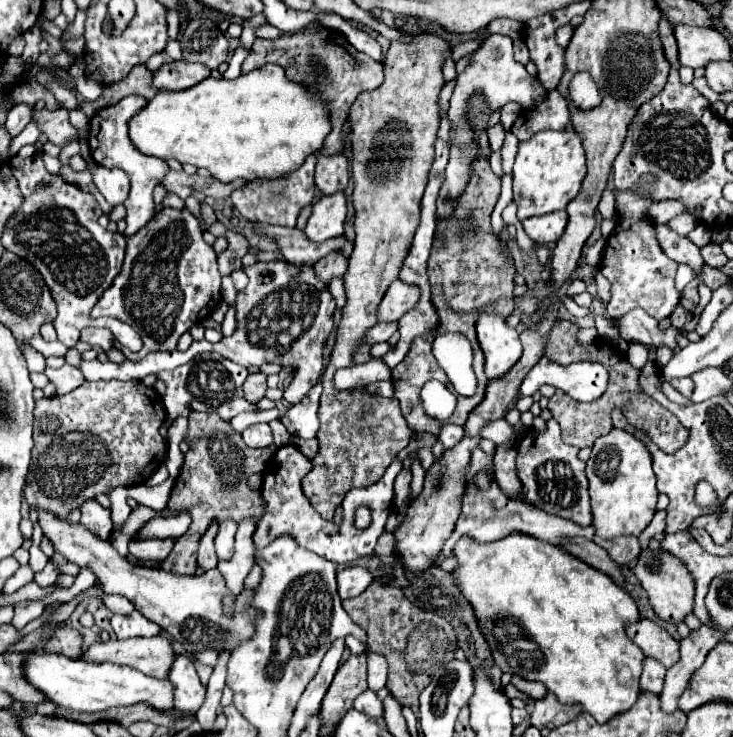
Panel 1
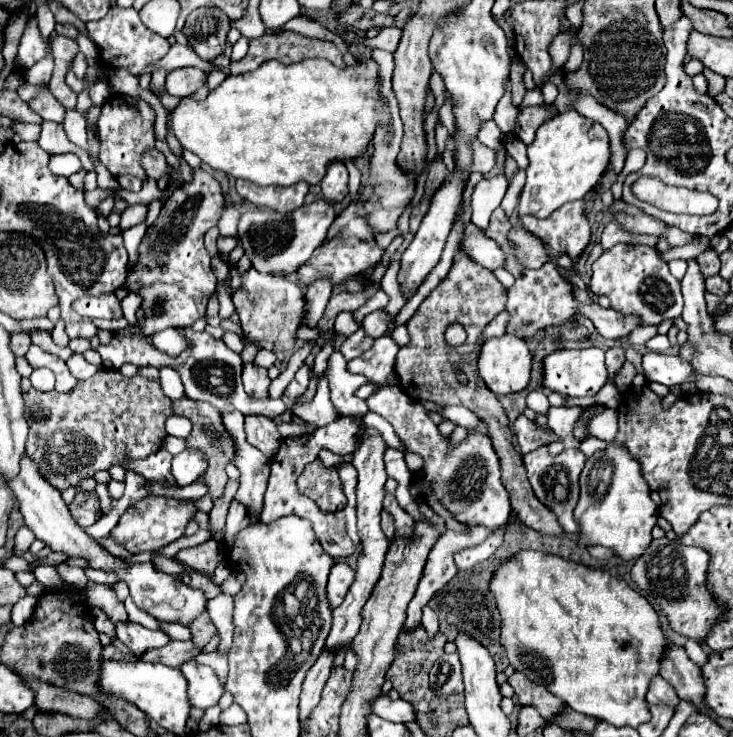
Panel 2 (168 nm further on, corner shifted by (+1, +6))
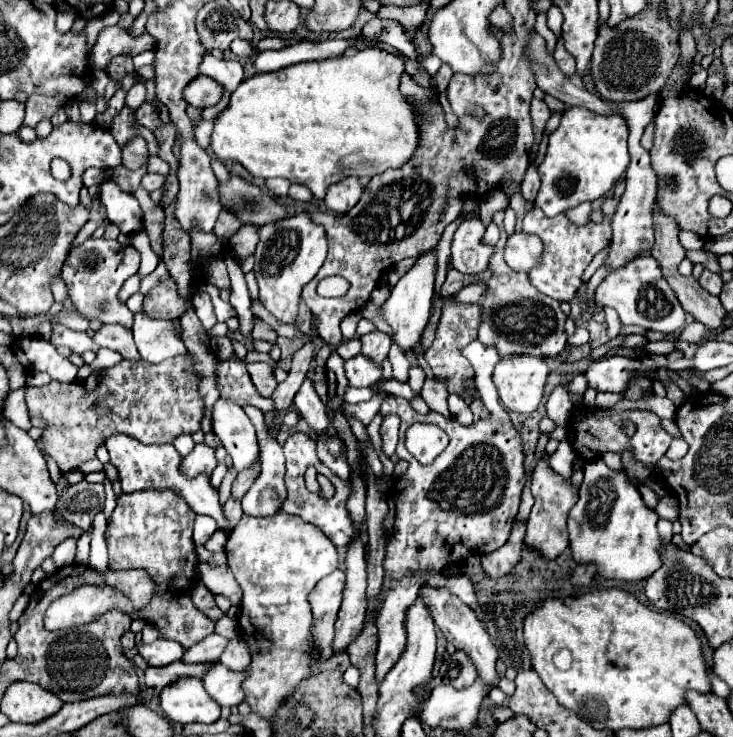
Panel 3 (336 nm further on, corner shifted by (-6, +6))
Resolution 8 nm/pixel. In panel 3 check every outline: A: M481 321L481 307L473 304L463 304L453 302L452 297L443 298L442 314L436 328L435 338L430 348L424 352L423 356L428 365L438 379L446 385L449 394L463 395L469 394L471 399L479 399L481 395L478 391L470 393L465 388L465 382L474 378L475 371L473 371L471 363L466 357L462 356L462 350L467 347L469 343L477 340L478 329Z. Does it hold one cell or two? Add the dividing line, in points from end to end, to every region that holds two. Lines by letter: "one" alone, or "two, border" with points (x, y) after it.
A: one

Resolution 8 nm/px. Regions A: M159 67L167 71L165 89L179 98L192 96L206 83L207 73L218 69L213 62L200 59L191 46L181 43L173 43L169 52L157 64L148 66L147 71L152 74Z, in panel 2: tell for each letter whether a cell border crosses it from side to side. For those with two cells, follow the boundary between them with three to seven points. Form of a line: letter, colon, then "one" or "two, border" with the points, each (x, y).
A: two, border (167, 72), (180, 66), (194, 66), (206, 73)

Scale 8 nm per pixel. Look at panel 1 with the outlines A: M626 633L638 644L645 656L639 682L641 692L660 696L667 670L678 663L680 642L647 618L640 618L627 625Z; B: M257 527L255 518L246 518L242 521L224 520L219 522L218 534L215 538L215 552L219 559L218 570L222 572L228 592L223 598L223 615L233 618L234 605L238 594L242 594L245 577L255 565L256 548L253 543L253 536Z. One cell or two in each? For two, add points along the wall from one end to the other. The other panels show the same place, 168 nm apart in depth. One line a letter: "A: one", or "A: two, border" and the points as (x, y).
A: two, border (645, 657), (652, 656), (666, 670)
B: two, border (239, 522), (234, 533), (233, 553), (228, 559), (219, 561)

